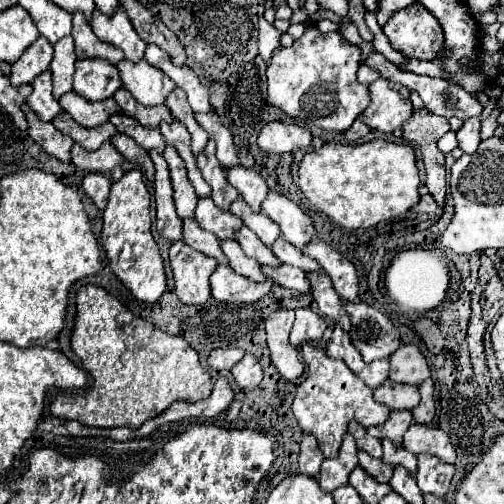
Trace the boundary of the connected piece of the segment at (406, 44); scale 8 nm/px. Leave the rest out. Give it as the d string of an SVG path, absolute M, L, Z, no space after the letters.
M421 4L395 12L383 26L383 32L395 50L421 60L433 60L445 40L439 20Z

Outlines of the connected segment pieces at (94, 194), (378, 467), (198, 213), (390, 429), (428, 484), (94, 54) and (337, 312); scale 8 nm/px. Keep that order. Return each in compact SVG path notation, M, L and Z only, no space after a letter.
M99 172L87 174L83 178L83 190L97 204L99 210L105 210L107 198L109 198L109 190L111 190L111 180L109 180L107 174L99 174Z
M359 450L359 466L379 482L389 482L391 476L393 476L393 468L389 464L385 464L379 458L373 458L373 456L365 454L363 450Z
M199 198L197 208L195 208L195 220L201 224L203 230L213 232L219 240L233 238L237 226L243 224L235 214L225 212L219 206L215 206L211 198Z
M393 410L393 412L389 414L389 418L387 418L385 424L373 426L373 428L369 428L367 432L369 432L371 436L379 438L379 440L389 438L389 440L395 442L395 444L401 444L401 438L403 438L405 430L411 426L411 422L413 422L413 416L411 416L409 410Z
M417 454L417 486L423 490L423 494L435 494L445 496L451 484L451 478L455 474L455 466L439 460L431 454Z
M79 12L73 14L71 36L75 38L75 54L79 60L81 58L107 58L111 64L117 64L119 60L123 60L123 50L99 40L93 34L87 18Z
M311 272L311 274L307 274L307 278L311 282L311 294L319 306L319 312L325 318L341 324L341 328L347 332L351 328L351 322L343 308L341 298L337 296L337 292L331 284L331 278L325 272Z

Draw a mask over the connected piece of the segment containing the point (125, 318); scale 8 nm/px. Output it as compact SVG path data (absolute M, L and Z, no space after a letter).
M83 286L77 292L77 318L75 318L71 348L77 354L77 358L83 362L83 368L91 374L93 384L91 388L79 394L71 392L59 394L51 404L51 414L57 418L77 420L83 426L139 428L145 420L165 412L173 402L177 400L197 402L207 398L213 390L211 374L201 366L199 354L189 346L185 338L171 336L155 328L151 322L133 316L133 312L125 308L115 296L97 286Z

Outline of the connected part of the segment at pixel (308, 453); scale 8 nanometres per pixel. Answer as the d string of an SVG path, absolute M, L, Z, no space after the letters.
M305 434L301 438L301 452L299 452L299 472L307 474L307 476L317 476L321 462L325 460L325 456L321 454L317 440L311 434Z

